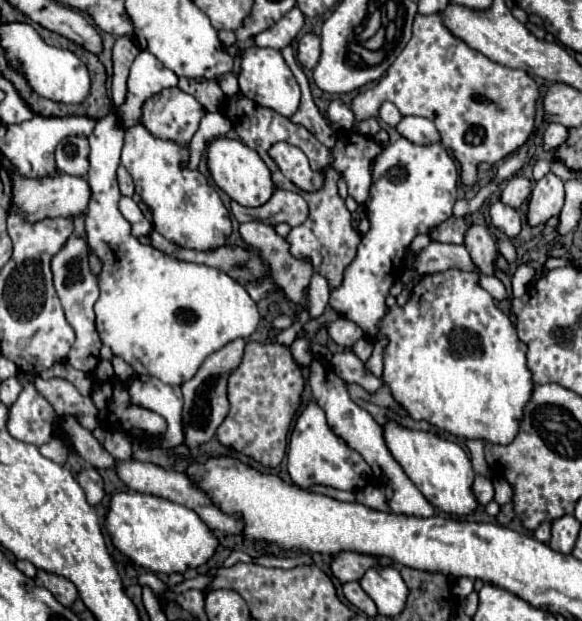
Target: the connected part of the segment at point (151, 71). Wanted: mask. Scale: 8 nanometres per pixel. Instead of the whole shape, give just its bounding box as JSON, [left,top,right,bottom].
[117,50,177,128]

